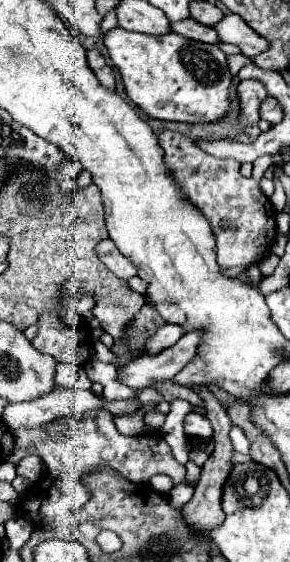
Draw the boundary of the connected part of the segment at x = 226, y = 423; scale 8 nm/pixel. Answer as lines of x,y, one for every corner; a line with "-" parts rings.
195,384
191,386
199,398
203,400
203,408
205,408
205,416
211,420
213,424
213,430
215,430
215,436
213,436
213,442
215,442
215,450
211,454
211,458
205,462
203,470
201,470
201,478
195,486
195,494
193,498
189,500
189,504
183,506
183,522
189,522
189,526
195,526
195,530
199,530
199,534
209,534
215,526
221,526
223,520
225,520
225,512
221,508
221,494
223,494
223,484
233,468
231,464
231,454
233,454
233,448
231,448
231,442
229,442
229,430
231,430
231,420
225,412
225,408
221,406
221,402
215,398
215,394
207,388
207,386
201,386
201,384

